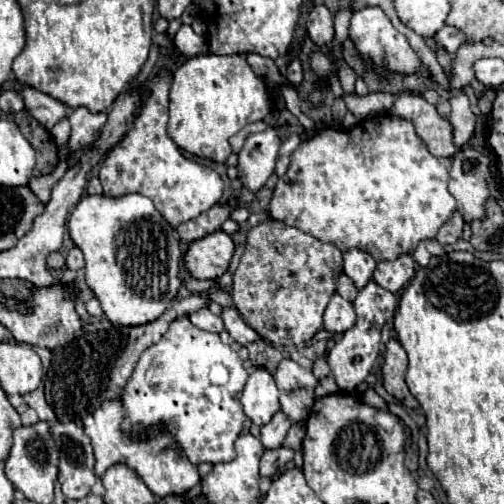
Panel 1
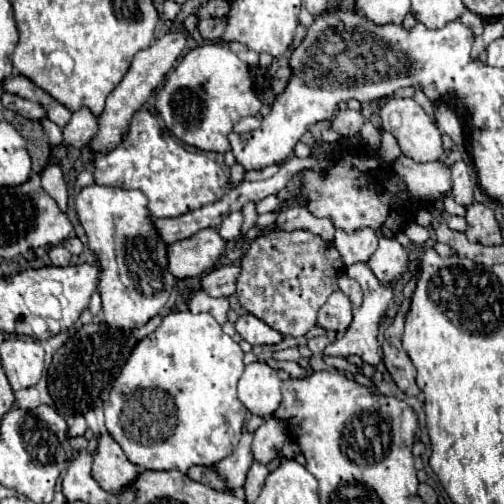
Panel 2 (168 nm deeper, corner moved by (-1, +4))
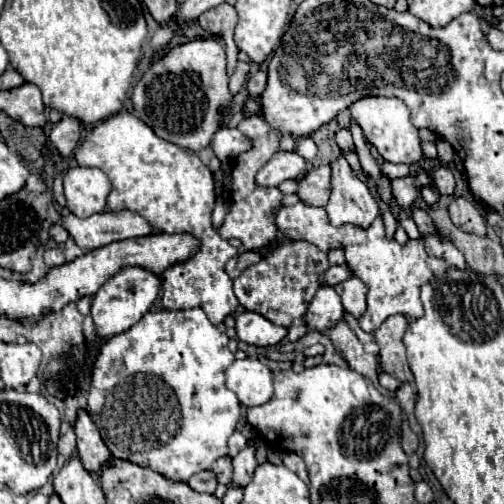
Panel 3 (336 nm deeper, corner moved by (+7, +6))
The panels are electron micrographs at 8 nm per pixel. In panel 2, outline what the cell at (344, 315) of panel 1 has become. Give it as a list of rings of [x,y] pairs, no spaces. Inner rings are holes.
[[[334,291],[318,311],[318,325],[326,331],[344,333],[352,323],[352,305],[342,291]]]

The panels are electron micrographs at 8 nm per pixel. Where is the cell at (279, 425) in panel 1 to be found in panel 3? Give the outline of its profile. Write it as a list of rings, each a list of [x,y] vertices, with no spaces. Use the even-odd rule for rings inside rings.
[[[250,439],[248,445],[232,459],[232,467],[234,467],[234,477],[232,477],[232,485],[240,485],[246,487],[248,481],[252,479],[254,469],[258,467],[256,463],[256,439]]]

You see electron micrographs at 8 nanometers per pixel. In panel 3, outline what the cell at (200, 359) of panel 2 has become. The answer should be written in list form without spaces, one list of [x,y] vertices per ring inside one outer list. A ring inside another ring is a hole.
[[[196,307],[196,309],[182,309],[182,311],[148,311],[132,329],[118,333],[114,337],[110,337],[104,343],[104,349],[100,349],[100,357],[96,359],[94,371],[92,371],[92,385],[90,385],[90,395],[88,395],[88,405],[90,405],[90,415],[92,421],[96,423],[96,427],[100,429],[100,435],[106,443],[106,447],[110,449],[110,453],[116,459],[124,459],[124,461],[132,461],[136,465],[142,467],[150,467],[152,471],[158,471],[174,481],[188,481],[194,473],[210,469],[212,463],[220,457],[224,457],[228,453],[228,439],[230,433],[234,433],[236,423],[240,419],[240,403],[236,399],[236,395],[226,387],[226,369],[234,363],[234,353],[228,349],[228,337],[226,333],[222,333],[216,325],[210,323],[210,319],[206,317],[206,313]]]

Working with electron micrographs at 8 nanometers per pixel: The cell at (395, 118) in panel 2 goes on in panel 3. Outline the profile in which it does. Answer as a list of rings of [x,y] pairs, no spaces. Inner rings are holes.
[[[364,97],[350,105],[352,117],[362,127],[368,141],[378,149],[378,153],[390,163],[418,163],[424,159],[422,141],[418,137],[418,129],[410,121],[410,109],[404,101],[396,97]]]

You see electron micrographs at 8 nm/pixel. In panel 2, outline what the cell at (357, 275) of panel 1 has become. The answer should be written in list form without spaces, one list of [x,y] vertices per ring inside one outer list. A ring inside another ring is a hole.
[[[362,227],[360,231],[350,233],[336,229],[334,247],[340,251],[340,257],[346,267],[354,263],[366,263],[378,247],[378,235],[370,227]]]

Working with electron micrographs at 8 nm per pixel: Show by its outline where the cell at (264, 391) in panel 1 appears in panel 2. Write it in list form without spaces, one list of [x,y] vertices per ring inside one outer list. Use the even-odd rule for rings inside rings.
[[[254,361],[244,367],[238,381],[238,399],[252,415],[270,417],[282,401],[280,383],[282,379],[276,369],[262,361]]]

